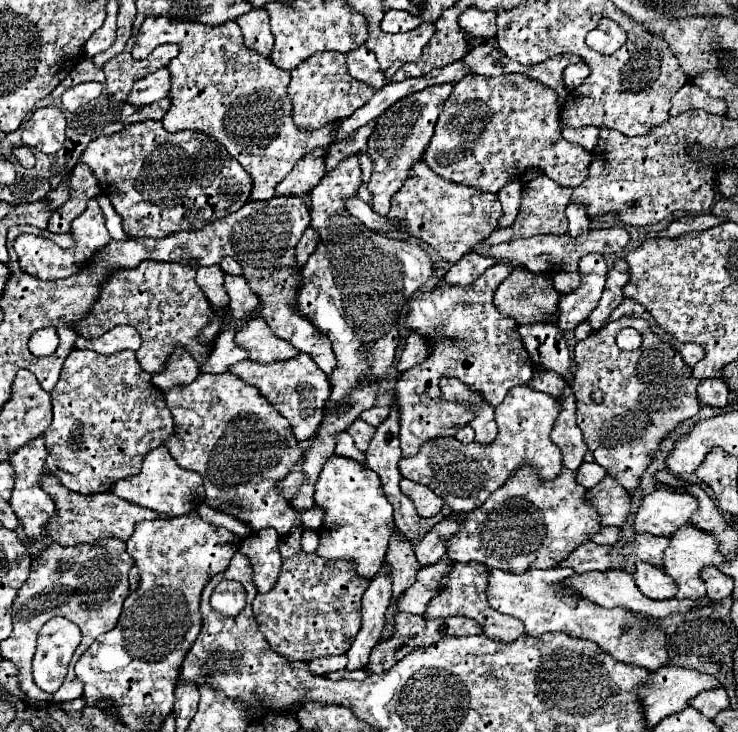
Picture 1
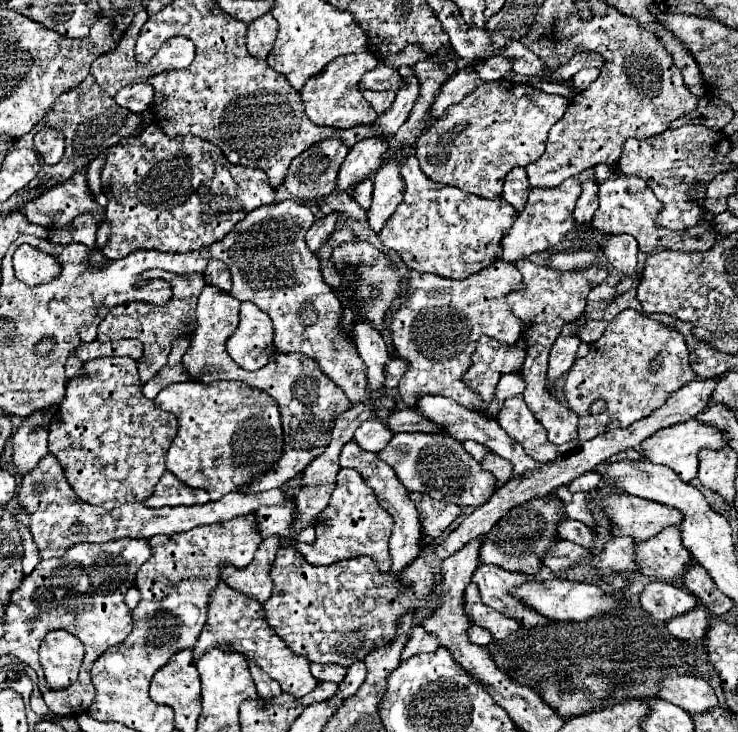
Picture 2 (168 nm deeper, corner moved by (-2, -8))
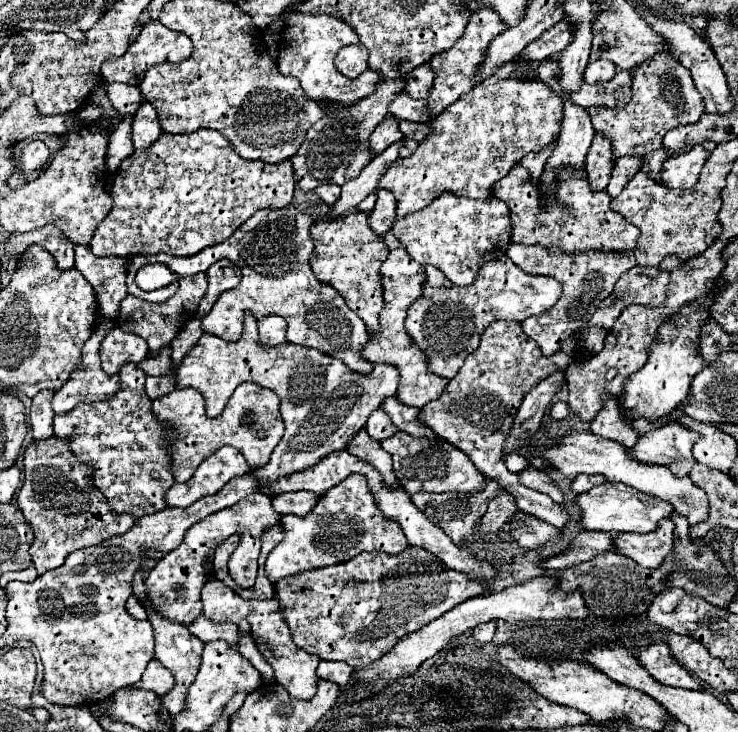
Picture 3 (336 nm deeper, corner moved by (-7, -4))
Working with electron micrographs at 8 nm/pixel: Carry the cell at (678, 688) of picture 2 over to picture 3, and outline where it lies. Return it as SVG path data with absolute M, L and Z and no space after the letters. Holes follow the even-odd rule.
M651 640L649 648L639 648L639 664L657 682L663 682L665 686L677 686L677 688L689 688L689 690L701 688L701 684L675 662L665 642Z

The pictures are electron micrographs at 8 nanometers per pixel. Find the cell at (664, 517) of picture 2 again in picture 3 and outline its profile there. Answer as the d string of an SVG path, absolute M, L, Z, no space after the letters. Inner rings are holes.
M605 482L601 486L591 488L575 496L575 504L581 508L579 526L583 530L601 530L601 532L653 532L661 518L671 514L671 504L667 500L655 500L655 496L647 496L643 492L635 492L635 488L627 488L625 484Z

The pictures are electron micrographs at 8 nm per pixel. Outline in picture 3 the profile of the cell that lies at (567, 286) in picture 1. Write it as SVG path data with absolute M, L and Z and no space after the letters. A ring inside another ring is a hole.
M515 242L509 244L507 256L521 270L525 270L529 274L551 276L563 284L563 294L551 310L547 310L539 316L527 318L523 322L523 330L531 336L531 340L535 340L539 344L539 348L545 356L551 356L553 352L557 352L561 348L563 340L567 340L577 328L583 328L591 320L591 316L599 308L599 304L613 292L619 276L637 264L633 252L605 252L601 248L563 252L563 250L543 248L539 244L527 246L527 244L515 244Z

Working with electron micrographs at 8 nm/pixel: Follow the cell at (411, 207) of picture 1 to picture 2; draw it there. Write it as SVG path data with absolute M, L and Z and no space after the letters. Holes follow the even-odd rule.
M414 154L402 164L402 176L406 182L404 200L378 236L384 246L402 256L408 268L444 278L466 278L500 256L500 240L516 220L516 210L510 204L502 198L486 200L454 186L436 184L420 170Z

